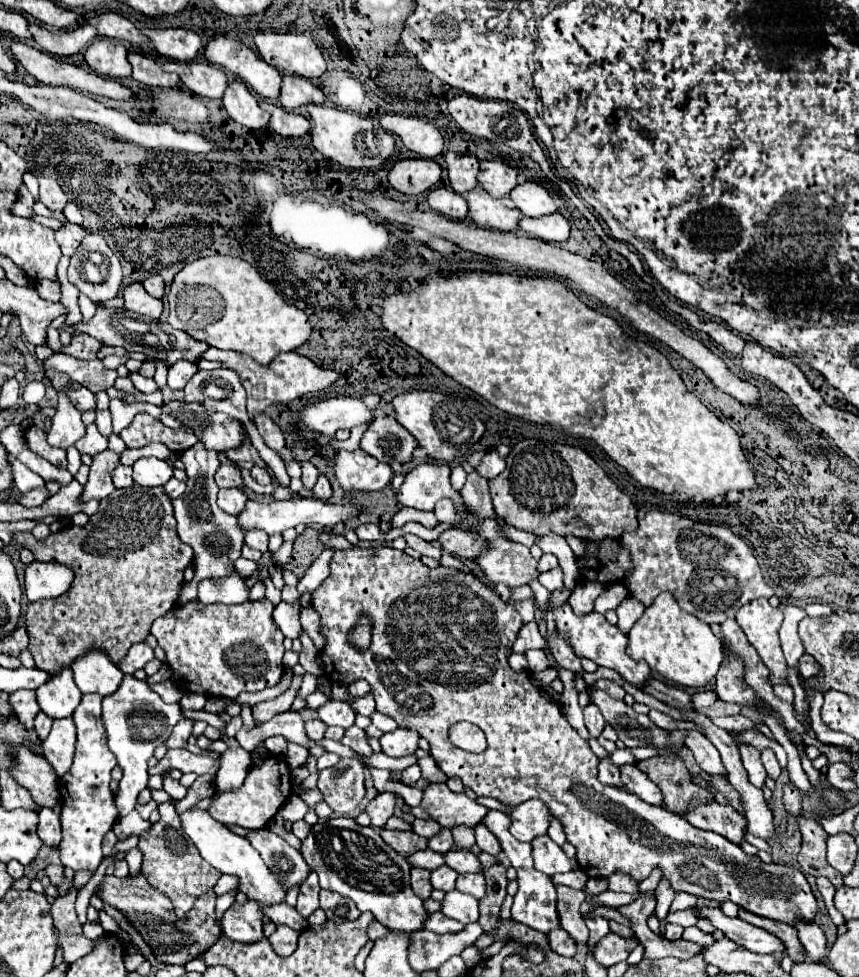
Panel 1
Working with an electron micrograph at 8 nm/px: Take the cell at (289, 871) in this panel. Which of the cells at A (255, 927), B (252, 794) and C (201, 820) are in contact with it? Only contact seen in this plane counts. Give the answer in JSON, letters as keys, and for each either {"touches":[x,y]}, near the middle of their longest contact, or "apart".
{"A":"apart","B":{"touches":[257,828]},"C":{"touches":[265,863]}}

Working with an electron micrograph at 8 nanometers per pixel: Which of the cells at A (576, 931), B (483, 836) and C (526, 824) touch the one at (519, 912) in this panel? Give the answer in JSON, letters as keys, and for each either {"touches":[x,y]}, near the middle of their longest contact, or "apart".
{"A":{"touches":[556,906]},"B":{"touches":[494,834]},"C":{"touches":[513,835]}}

